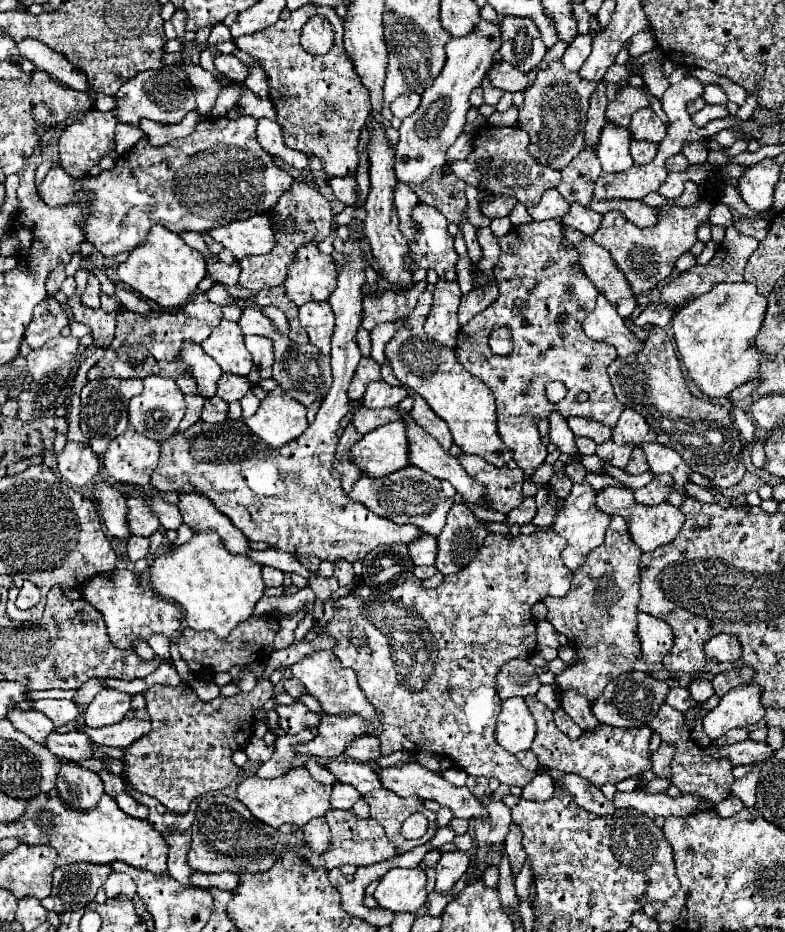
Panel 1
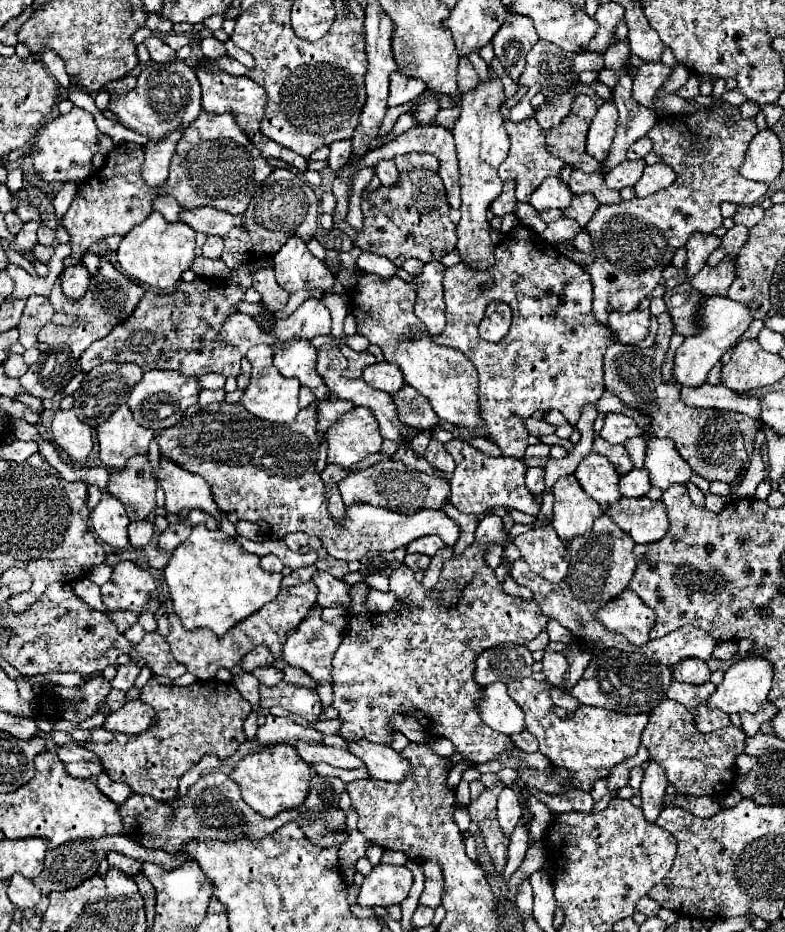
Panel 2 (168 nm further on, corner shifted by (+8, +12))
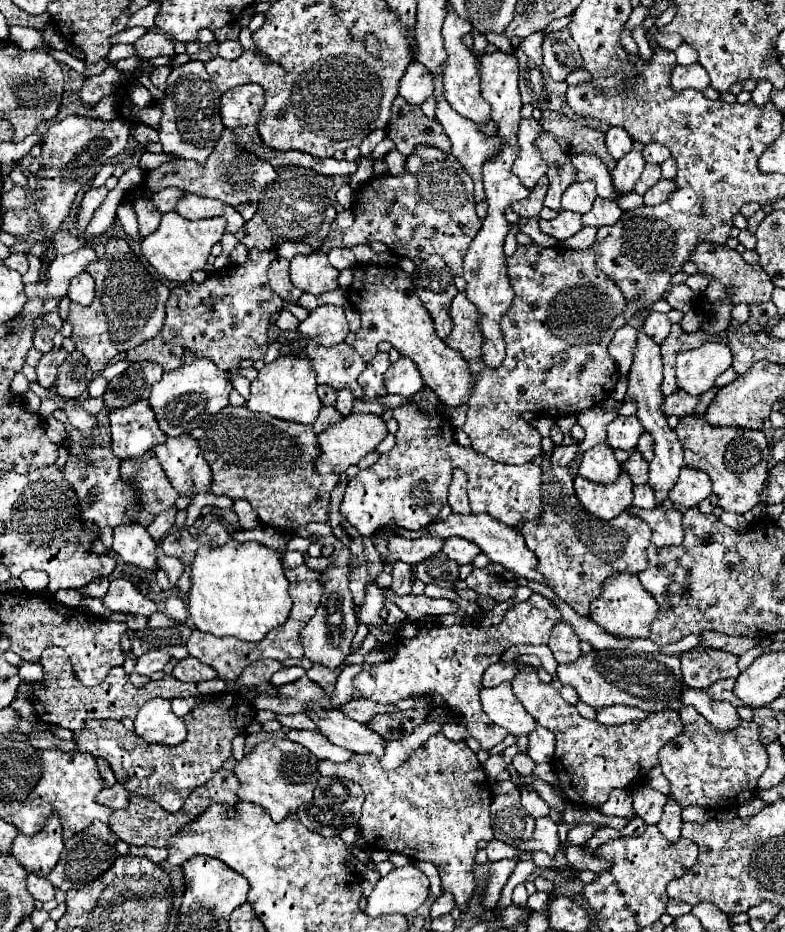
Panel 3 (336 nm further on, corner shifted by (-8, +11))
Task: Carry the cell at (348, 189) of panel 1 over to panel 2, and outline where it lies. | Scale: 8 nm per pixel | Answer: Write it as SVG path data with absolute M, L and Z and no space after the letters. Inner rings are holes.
M350 139L332 143L332 145L330 145L330 157L328 157L330 169L332 169L332 171L340 171L340 167L348 163L350 153L352 153L352 141L350 141Z

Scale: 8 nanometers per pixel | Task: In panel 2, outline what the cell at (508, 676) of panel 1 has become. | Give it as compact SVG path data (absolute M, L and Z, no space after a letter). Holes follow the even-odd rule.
M500 643L486 651L482 651L476 657L476 669L474 669L474 681L478 685L488 683L510 683L516 679L524 679L532 675L532 653L514 643Z

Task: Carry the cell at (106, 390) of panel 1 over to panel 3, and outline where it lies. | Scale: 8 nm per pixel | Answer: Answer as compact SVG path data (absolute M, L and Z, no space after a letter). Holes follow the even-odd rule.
M136 362L130 364L122 374L114 376L108 382L108 390L104 392L104 402L108 410L126 408L140 398L150 396L150 386L162 378L160 364L152 362Z

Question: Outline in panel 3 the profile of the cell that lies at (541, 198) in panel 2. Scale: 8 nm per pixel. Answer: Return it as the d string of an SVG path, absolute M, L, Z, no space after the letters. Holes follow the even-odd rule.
M574 182L562 194L562 210L586 214L596 198L594 182Z

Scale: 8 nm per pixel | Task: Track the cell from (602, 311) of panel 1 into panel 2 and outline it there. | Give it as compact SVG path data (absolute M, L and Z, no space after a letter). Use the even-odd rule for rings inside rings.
M612 311L608 315L610 329L618 333L620 343L634 345L648 337L650 333L650 311L632 311L632 313L618 313Z

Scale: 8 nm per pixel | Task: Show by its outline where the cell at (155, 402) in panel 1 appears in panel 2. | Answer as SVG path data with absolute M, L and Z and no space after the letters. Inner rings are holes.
M148 371L144 373L142 381L134 387L134 391L130 393L128 405L134 413L136 423L140 423L142 427L148 429L168 429L174 423L180 421L180 417L184 415L184 411L198 401L198 393L200 393L200 385L198 385L198 377L190 377L178 371Z

